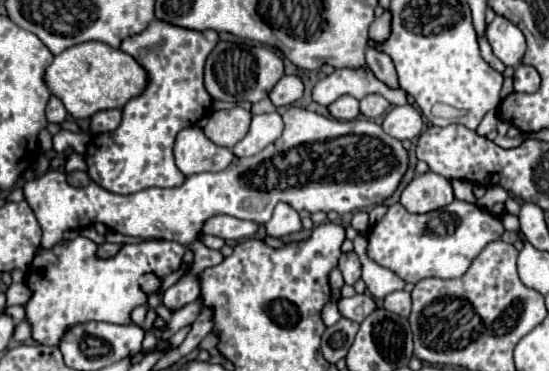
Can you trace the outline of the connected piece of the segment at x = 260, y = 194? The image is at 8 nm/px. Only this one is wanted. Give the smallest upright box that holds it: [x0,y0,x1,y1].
[24,106,408,312]

